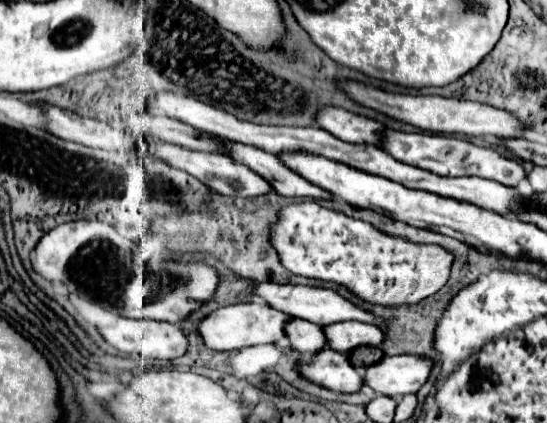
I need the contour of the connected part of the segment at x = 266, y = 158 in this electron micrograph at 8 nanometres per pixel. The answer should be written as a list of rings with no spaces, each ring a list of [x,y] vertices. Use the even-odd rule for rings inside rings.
[[[228,139],[224,141],[228,155],[234,161],[242,161],[250,169],[254,169],[258,175],[262,175],[274,189],[276,193],[284,197],[310,197],[310,199],[332,199],[332,193],[310,183],[308,179],[300,177],[286,165],[282,165],[280,157],[270,155],[258,147],[244,145],[244,143],[230,143]]]

